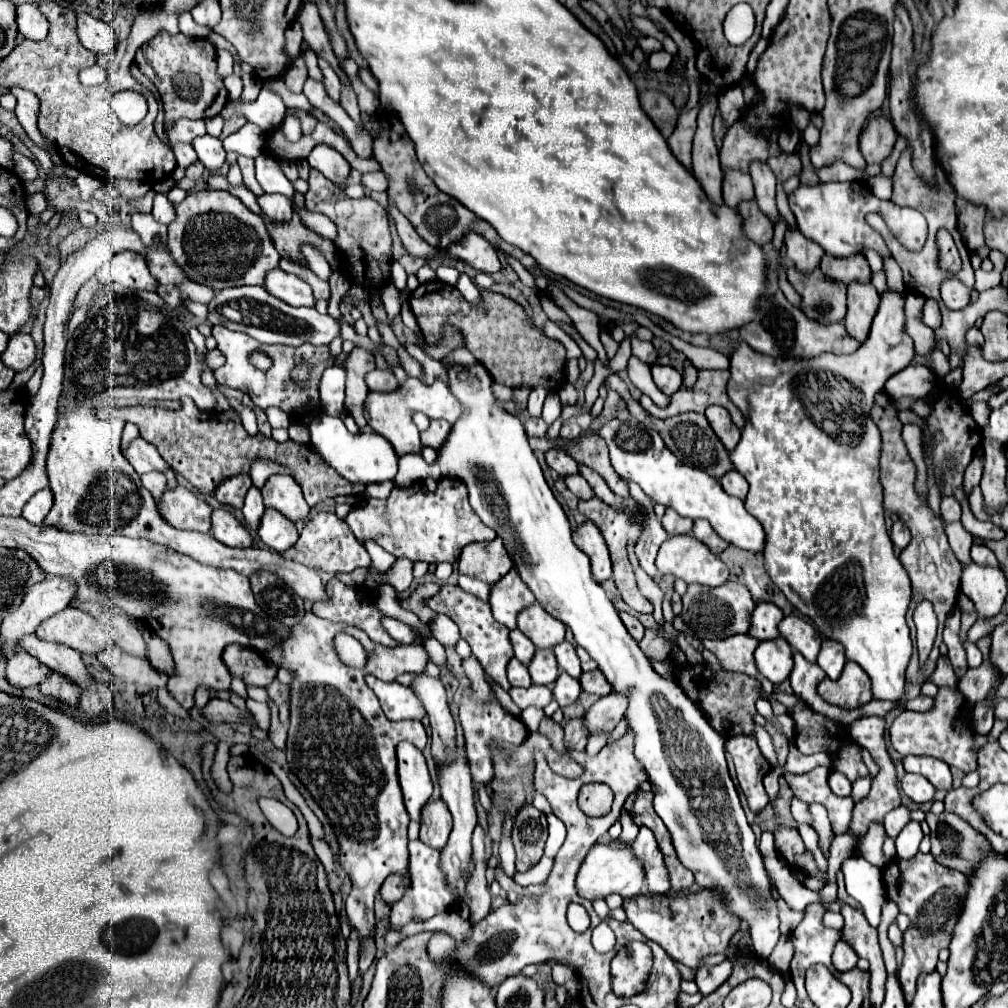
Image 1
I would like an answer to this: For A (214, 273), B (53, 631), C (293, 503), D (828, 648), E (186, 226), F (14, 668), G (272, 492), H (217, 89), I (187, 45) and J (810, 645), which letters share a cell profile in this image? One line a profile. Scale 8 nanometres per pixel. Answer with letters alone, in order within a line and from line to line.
A E
B
C G
D
F
H I
J

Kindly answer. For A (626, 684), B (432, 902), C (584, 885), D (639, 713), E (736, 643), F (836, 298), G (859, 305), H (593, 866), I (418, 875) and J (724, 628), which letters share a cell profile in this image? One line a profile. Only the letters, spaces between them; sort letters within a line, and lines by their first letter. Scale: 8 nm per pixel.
A D
B I
C H
E
F
G
J

